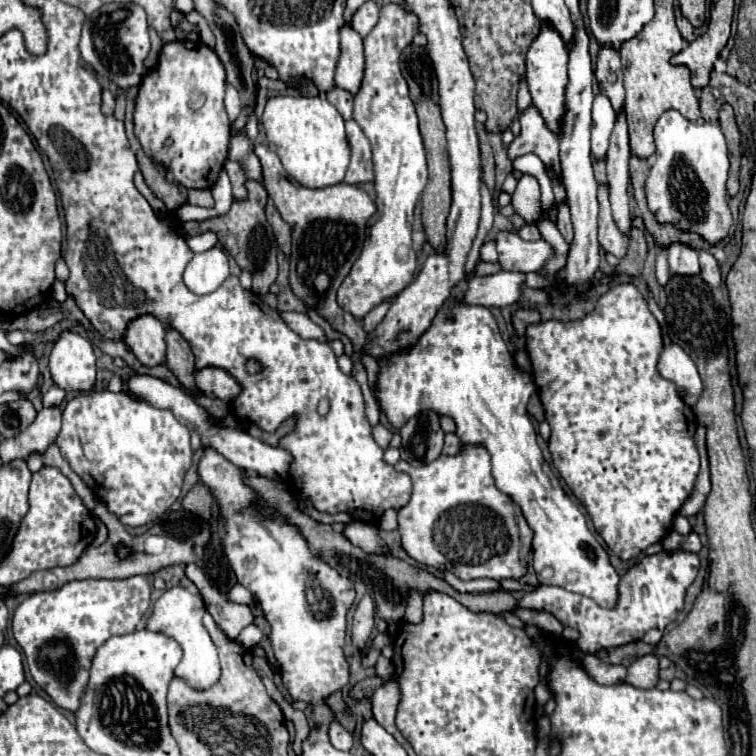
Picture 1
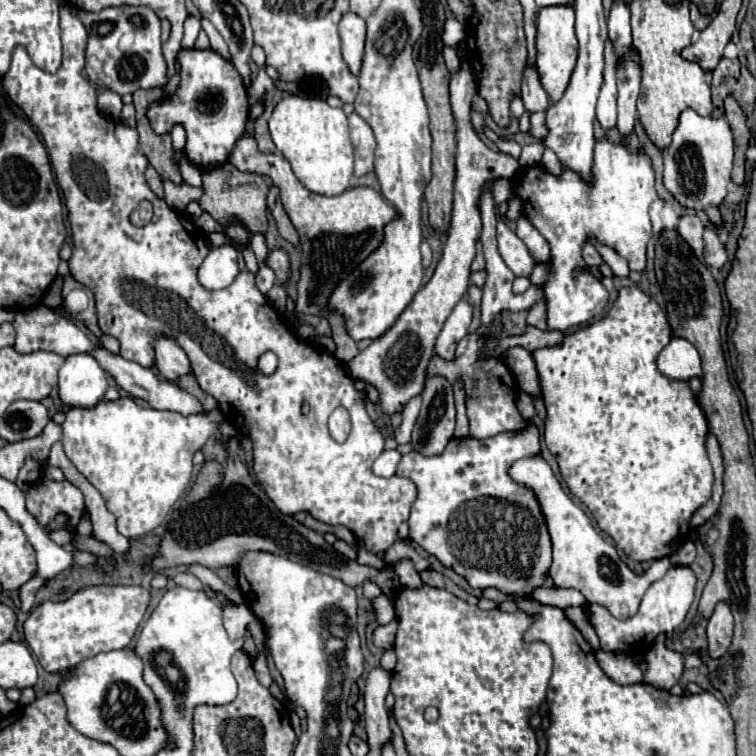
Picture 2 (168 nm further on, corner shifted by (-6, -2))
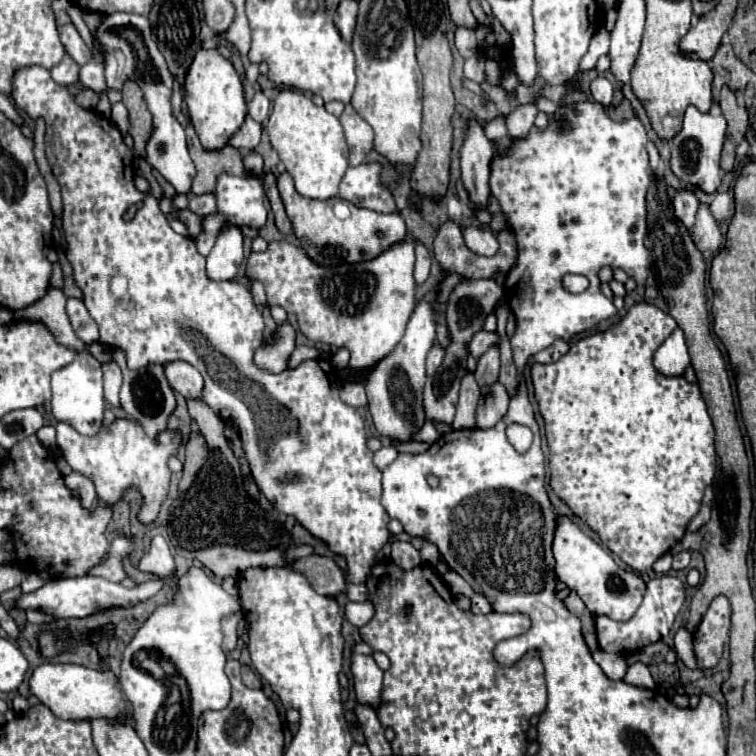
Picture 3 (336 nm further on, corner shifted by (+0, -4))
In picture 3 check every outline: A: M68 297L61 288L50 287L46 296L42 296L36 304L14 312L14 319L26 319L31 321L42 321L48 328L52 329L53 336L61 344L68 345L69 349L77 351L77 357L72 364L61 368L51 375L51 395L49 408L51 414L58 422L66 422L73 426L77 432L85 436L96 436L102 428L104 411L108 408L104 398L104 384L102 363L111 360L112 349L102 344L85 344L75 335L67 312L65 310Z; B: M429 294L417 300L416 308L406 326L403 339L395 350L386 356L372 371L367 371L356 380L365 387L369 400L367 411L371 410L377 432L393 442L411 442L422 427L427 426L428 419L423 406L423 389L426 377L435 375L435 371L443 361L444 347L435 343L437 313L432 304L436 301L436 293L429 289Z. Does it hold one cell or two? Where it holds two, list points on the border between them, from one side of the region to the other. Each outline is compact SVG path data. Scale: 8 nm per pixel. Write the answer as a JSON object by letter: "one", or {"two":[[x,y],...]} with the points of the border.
{"A":{"two":[[77,353],[86,348],[101,363]]},"B":{"two":[[434,342],[425,357],[426,376]]}}

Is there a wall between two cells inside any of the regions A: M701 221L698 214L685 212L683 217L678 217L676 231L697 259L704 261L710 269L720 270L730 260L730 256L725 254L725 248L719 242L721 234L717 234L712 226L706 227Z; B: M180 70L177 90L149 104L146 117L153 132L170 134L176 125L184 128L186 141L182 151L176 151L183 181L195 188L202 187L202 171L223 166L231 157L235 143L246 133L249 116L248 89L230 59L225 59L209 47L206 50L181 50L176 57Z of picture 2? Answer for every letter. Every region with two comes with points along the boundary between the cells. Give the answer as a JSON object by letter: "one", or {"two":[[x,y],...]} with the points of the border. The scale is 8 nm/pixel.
{"A":{"two":[[706,227],[703,230],[702,236],[704,245],[701,259]]},"B":{"two":[[183,151],[184,156],[202,170]]}}

